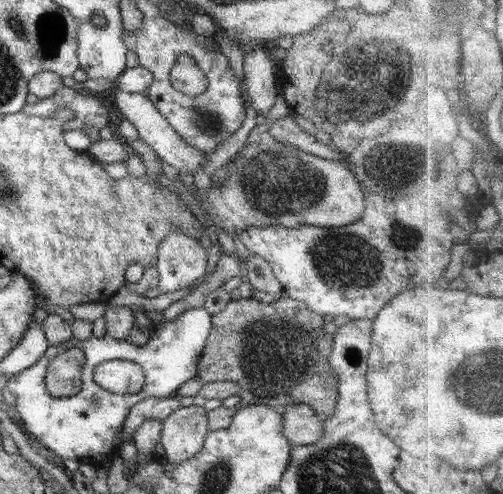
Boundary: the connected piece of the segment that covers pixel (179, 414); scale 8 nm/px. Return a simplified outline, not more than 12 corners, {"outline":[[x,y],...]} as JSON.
{"outline":[[203,406],[177,408],[163,420],[167,464],[191,460],[208,435]]}

